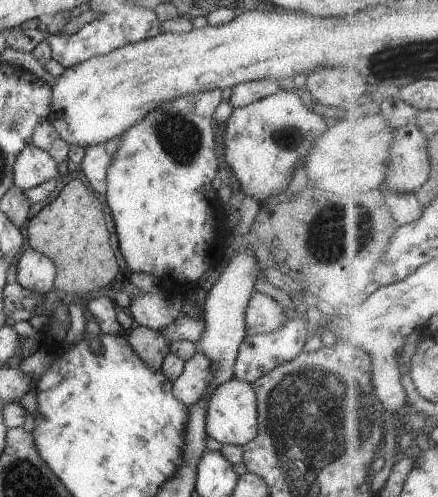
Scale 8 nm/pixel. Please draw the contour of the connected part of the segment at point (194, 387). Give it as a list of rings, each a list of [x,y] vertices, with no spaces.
[[[197,351],[184,362],[180,374],[172,381],[172,392],[189,408],[204,397],[211,381],[212,367],[209,358]]]

